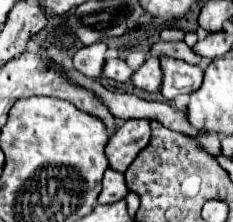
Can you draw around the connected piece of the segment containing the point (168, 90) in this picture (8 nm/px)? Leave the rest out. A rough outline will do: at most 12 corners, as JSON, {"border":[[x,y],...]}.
{"border":[[160,58],[166,100],[200,88],[200,66]]}

